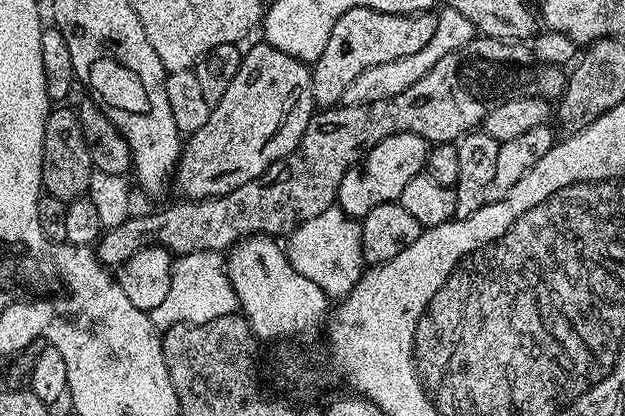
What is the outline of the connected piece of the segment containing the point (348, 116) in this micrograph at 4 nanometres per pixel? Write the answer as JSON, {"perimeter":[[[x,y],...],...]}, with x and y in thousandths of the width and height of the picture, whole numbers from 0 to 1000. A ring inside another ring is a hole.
{"perimeter":[[[760,89],[754,103],[717,127],[717,137],[704,137],[698,156],[666,204],[646,214],[626,238],[595,243],[589,252],[557,257],[536,252],[515,262],[496,288],[493,310],[486,310],[486,329],[448,387],[442,387],[416,425],[397,435],[397,445],[384,445],[384,454],[371,454],[371,464],[354,469],[344,478],[318,478],[315,483],[285,483],[261,507],[246,507],[242,517],[214,517],[182,548],[165,553],[162,575],[154,587],[154,611],[163,639],[186,647],[211,608],[224,608],[227,594],[259,594],[274,615],[320,608],[322,603],[366,606],[374,587],[402,565],[430,565],[458,570],[470,548],[478,546],[493,522],[506,522],[506,512],[518,512],[518,502],[536,495],[544,435],[550,435],[550,416],[574,392],[614,329],[627,329],[634,320],[666,320],[682,334],[683,346],[723,344],[741,325],[776,298],[781,272],[794,262],[794,252],[806,252],[806,243],[819,243],[846,233],[886,243],[906,212],[909,180],[890,156],[870,156],[856,142],[853,120],[832,103],[808,103],[798,94]]]}

